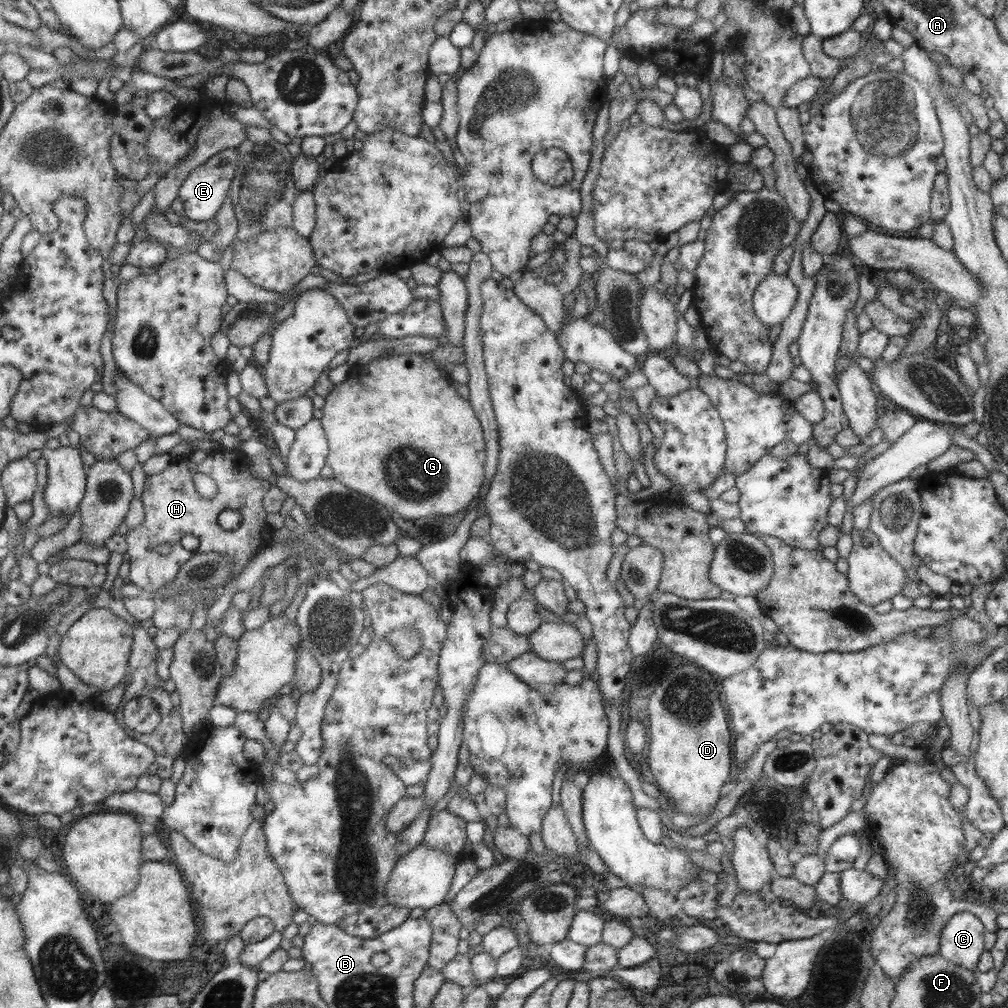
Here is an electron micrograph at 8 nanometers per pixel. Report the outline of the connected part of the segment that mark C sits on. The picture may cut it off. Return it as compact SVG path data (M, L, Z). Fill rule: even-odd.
M969 912L953 914L940 935L939 952L947 962L976 972L977 962L985 950L985 928Z

